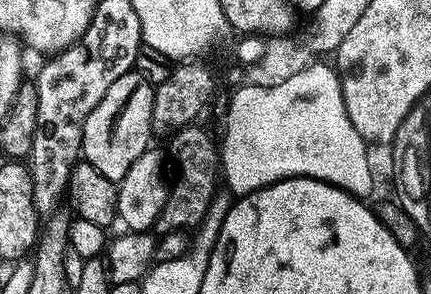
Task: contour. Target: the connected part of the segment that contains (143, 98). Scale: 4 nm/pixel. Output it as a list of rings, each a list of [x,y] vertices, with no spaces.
[[[130,71],[119,75],[111,87],[107,87],[107,95],[99,99],[99,103],[87,115],[83,123],[83,135],[81,136],[81,151],[84,160],[107,175],[107,179],[121,182],[123,175],[131,171],[131,163],[139,159],[151,147],[152,133],[152,105],[154,86],[143,79],[143,75],[136,71]]]

